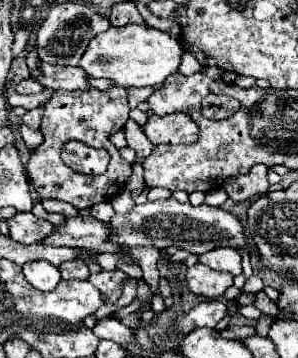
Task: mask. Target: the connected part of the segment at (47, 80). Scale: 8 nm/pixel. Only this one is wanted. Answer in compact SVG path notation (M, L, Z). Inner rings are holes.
M44 64L42 66L42 76L38 78L38 82L44 88L52 88L52 90L88 90L90 82L86 72L80 66L54 66L54 64Z

